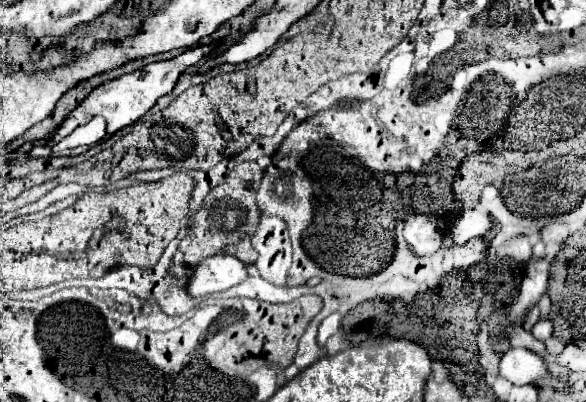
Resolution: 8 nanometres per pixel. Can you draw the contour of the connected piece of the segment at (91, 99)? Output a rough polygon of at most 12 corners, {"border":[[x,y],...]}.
{"border":[[180,56],[94,88],[48,138],[54,146],[90,116],[106,118],[106,136],[134,124],[180,74],[208,56]]}

